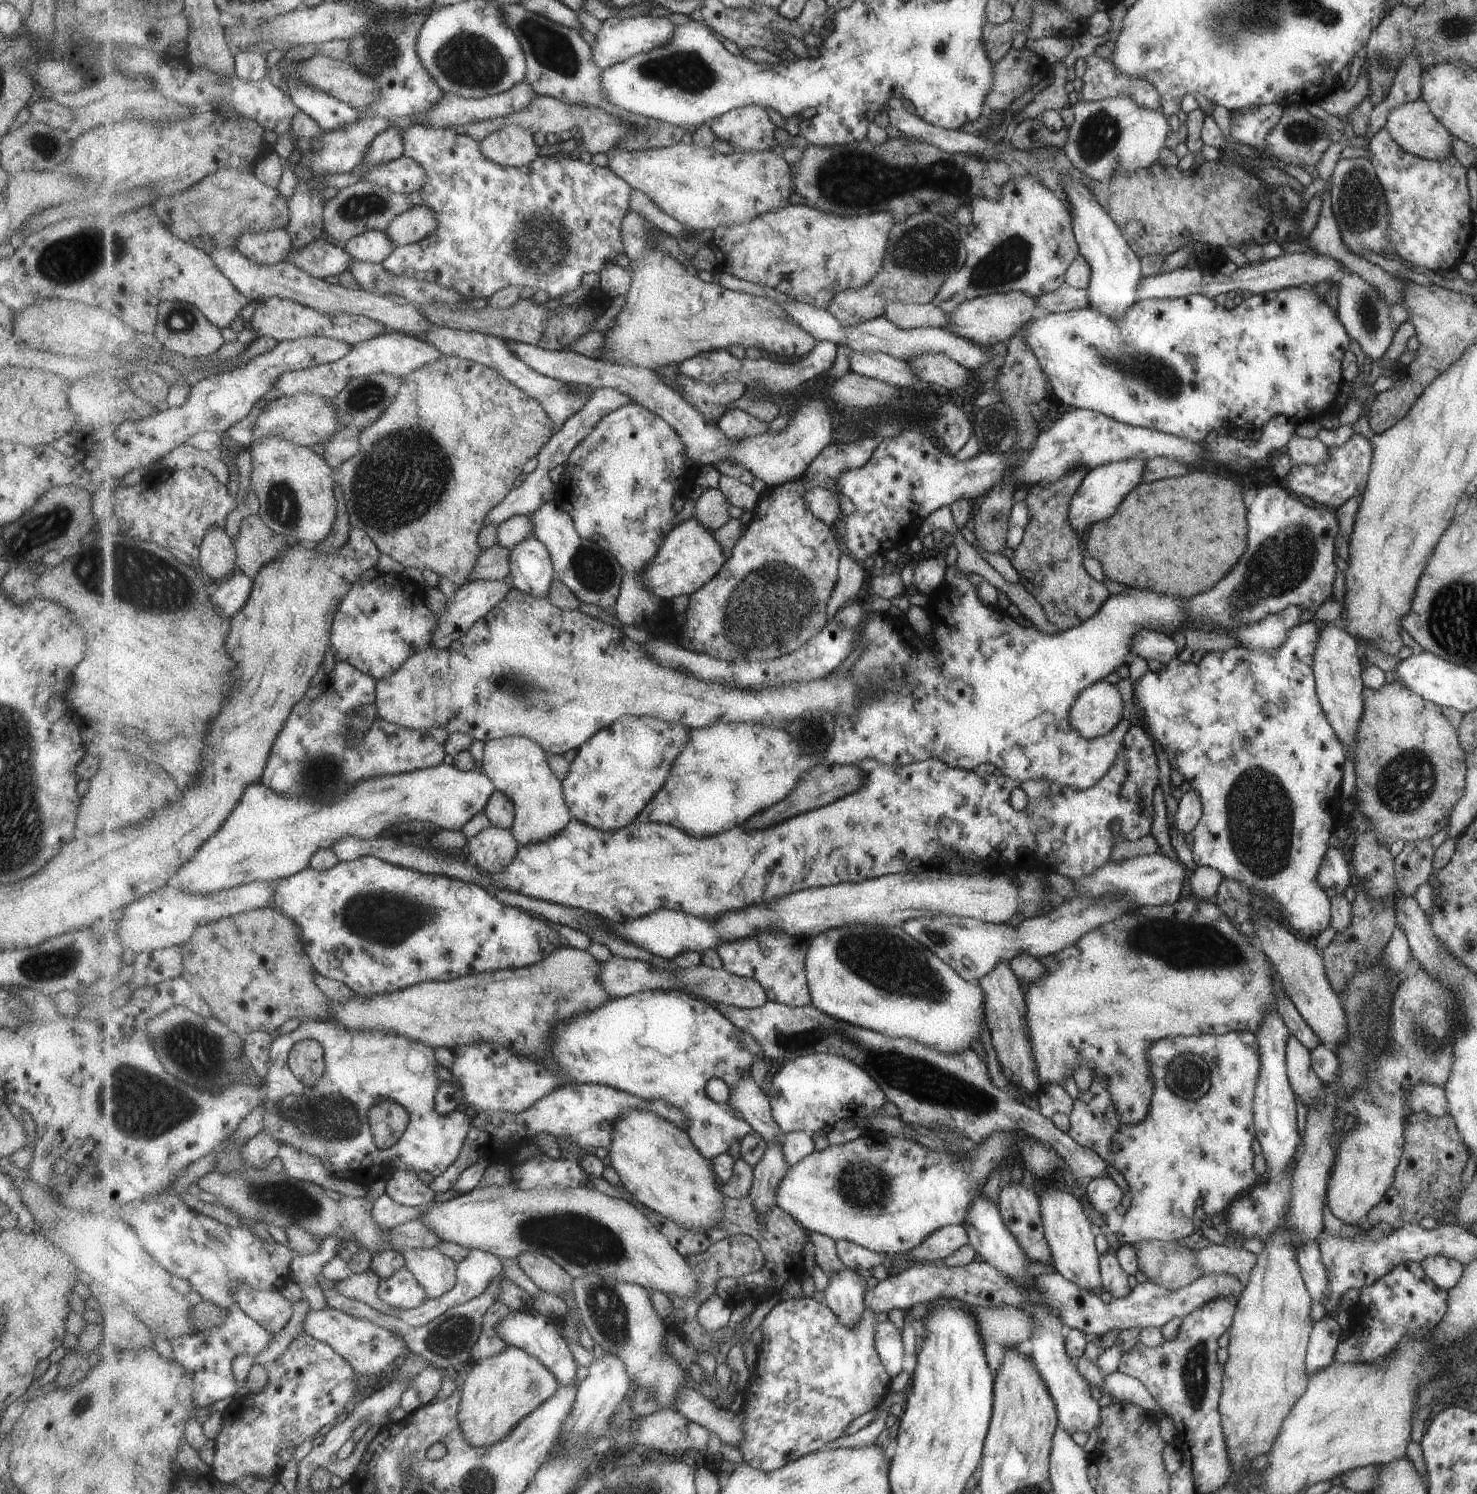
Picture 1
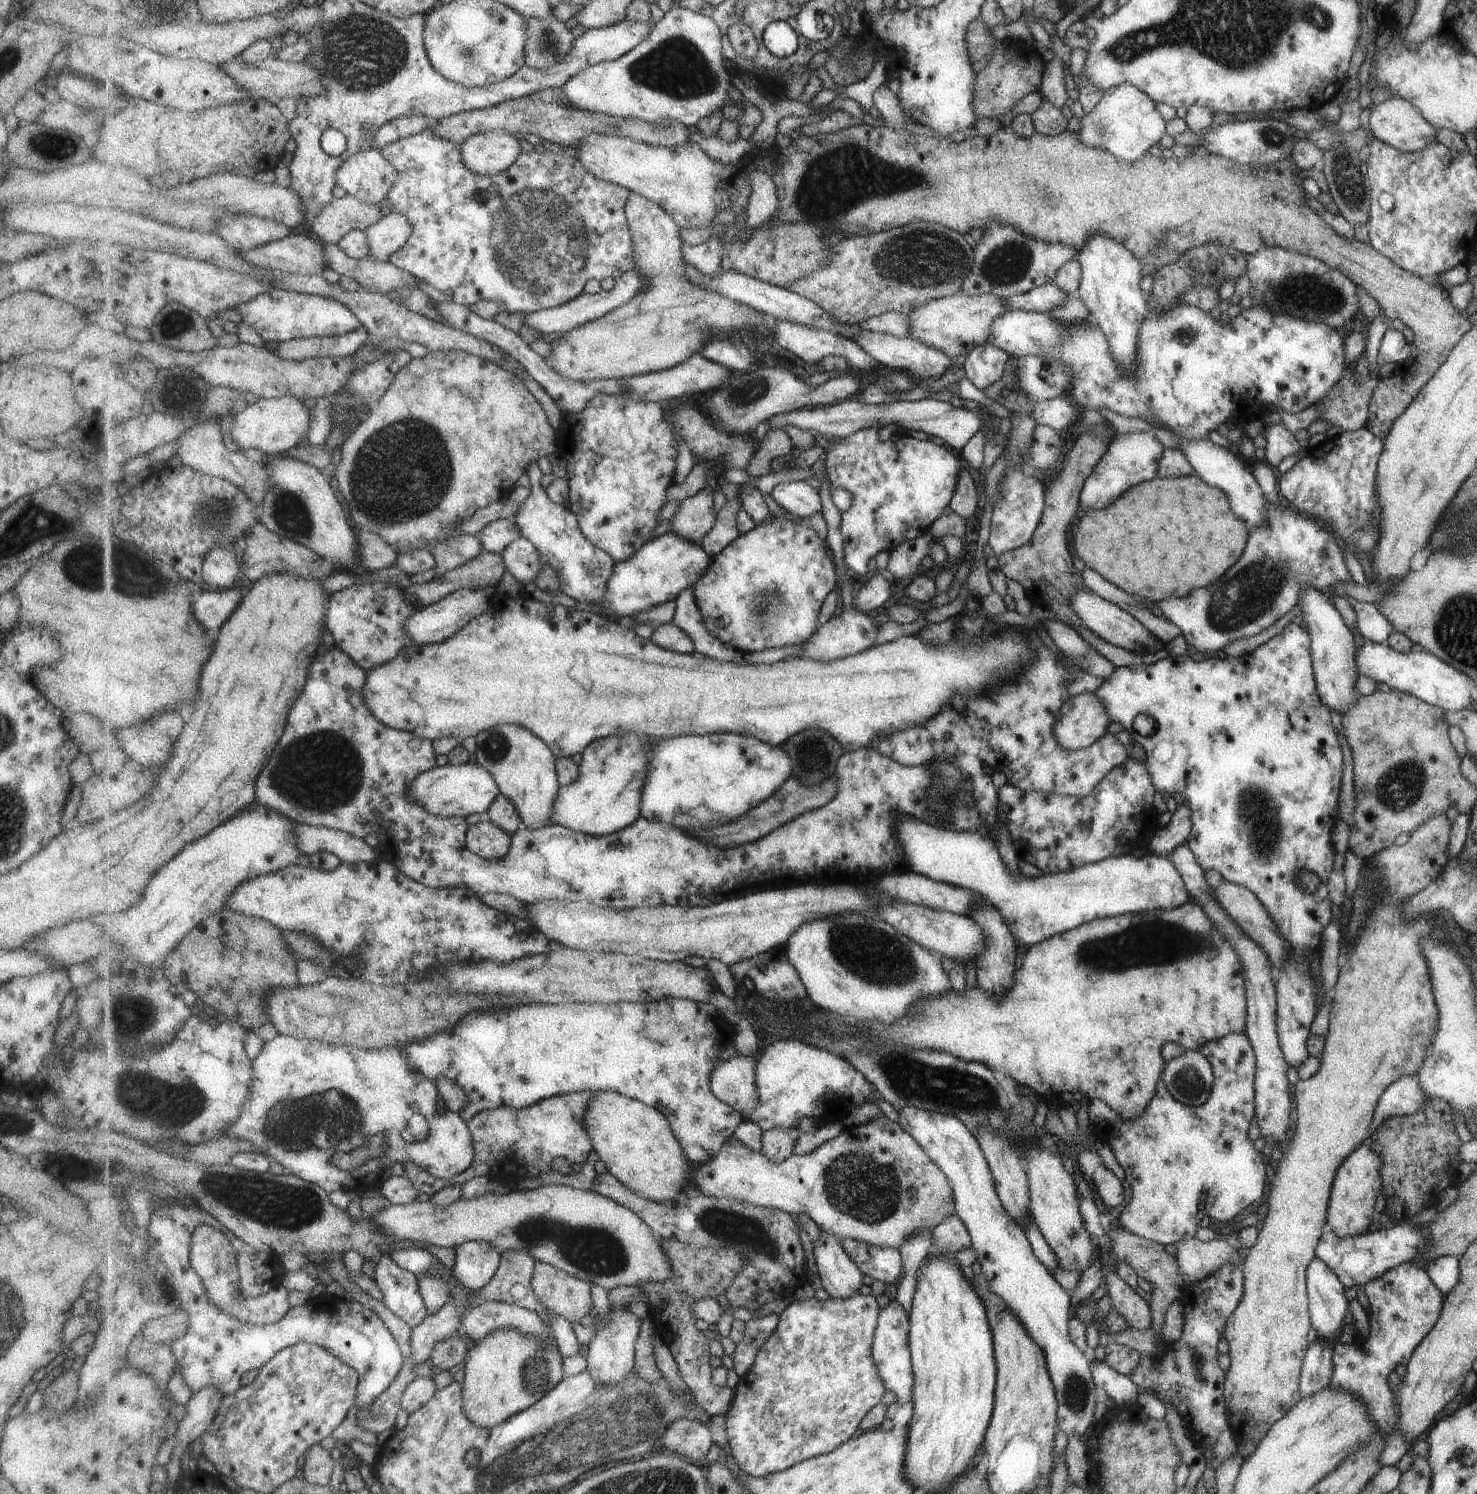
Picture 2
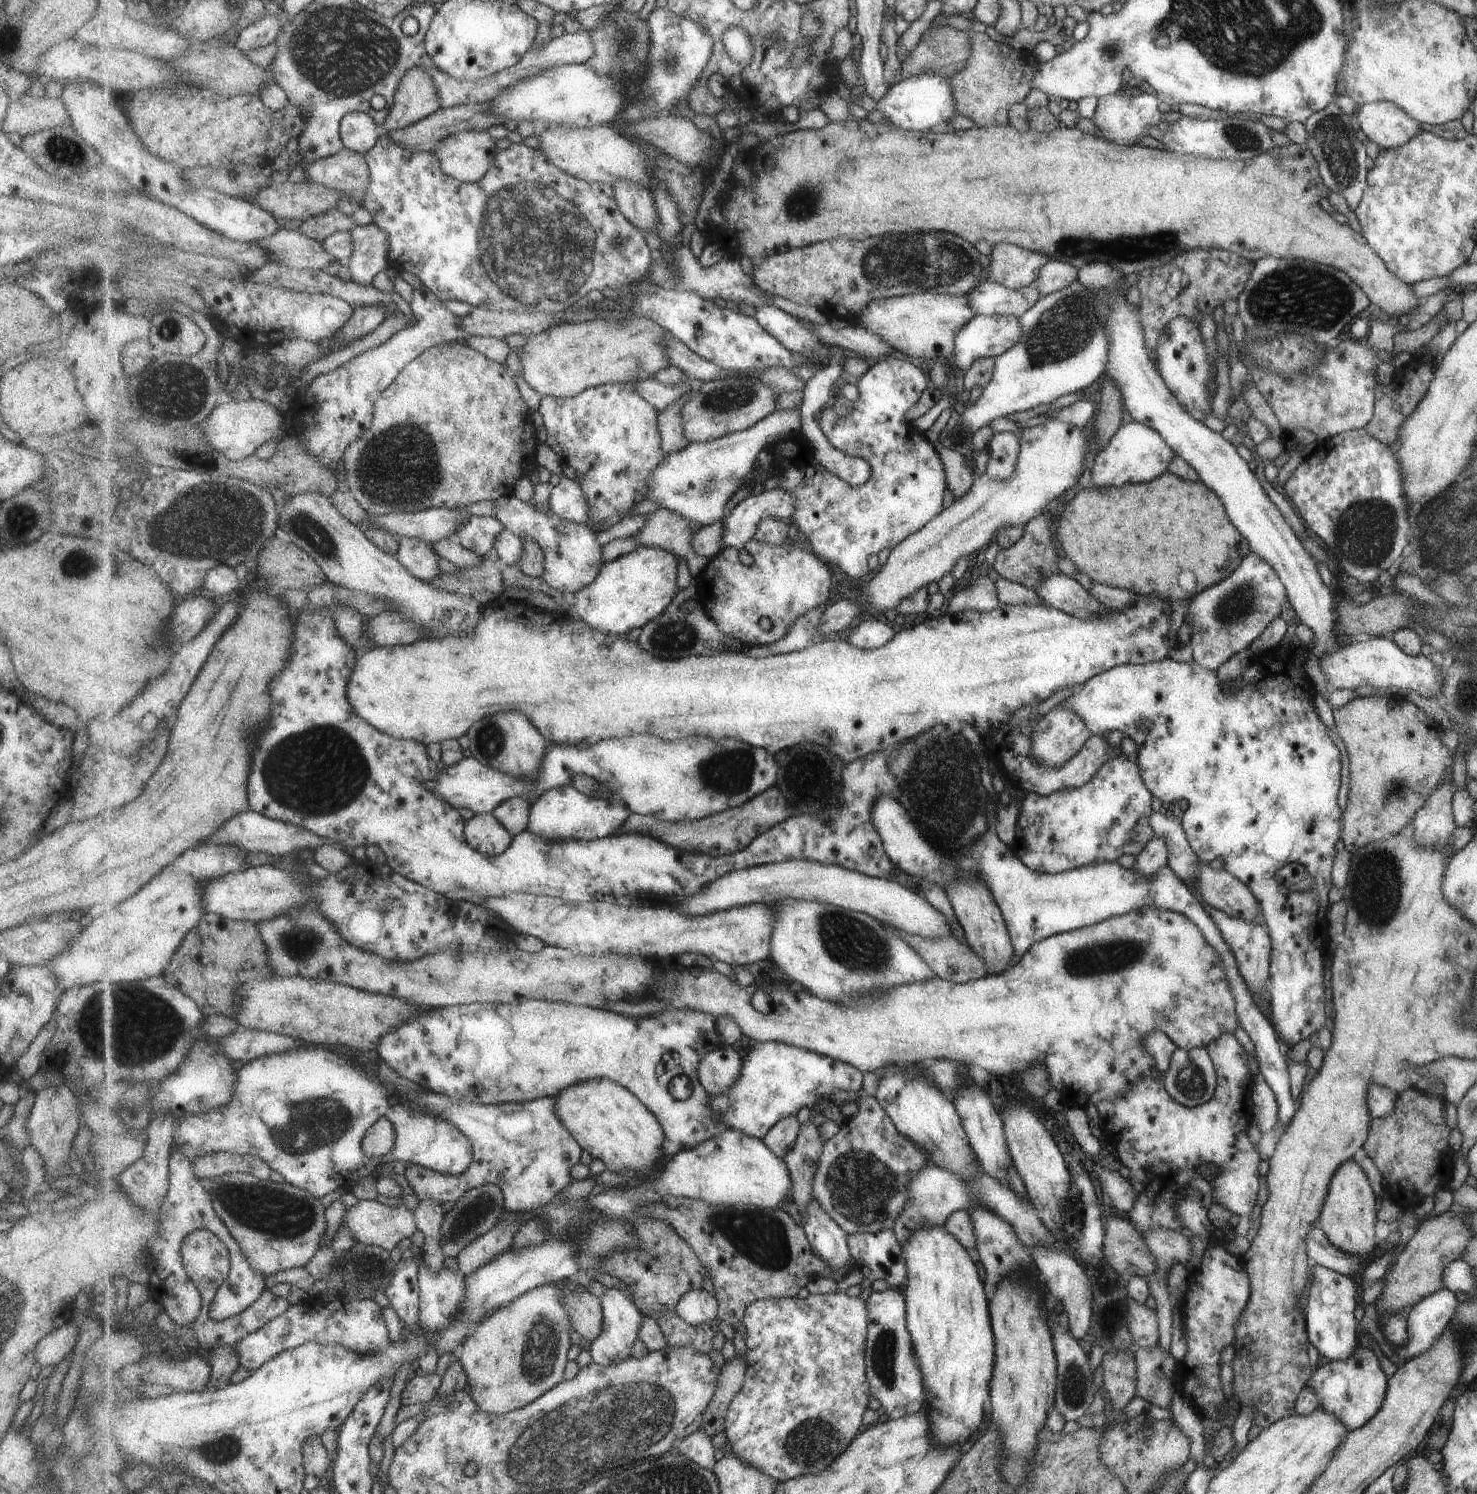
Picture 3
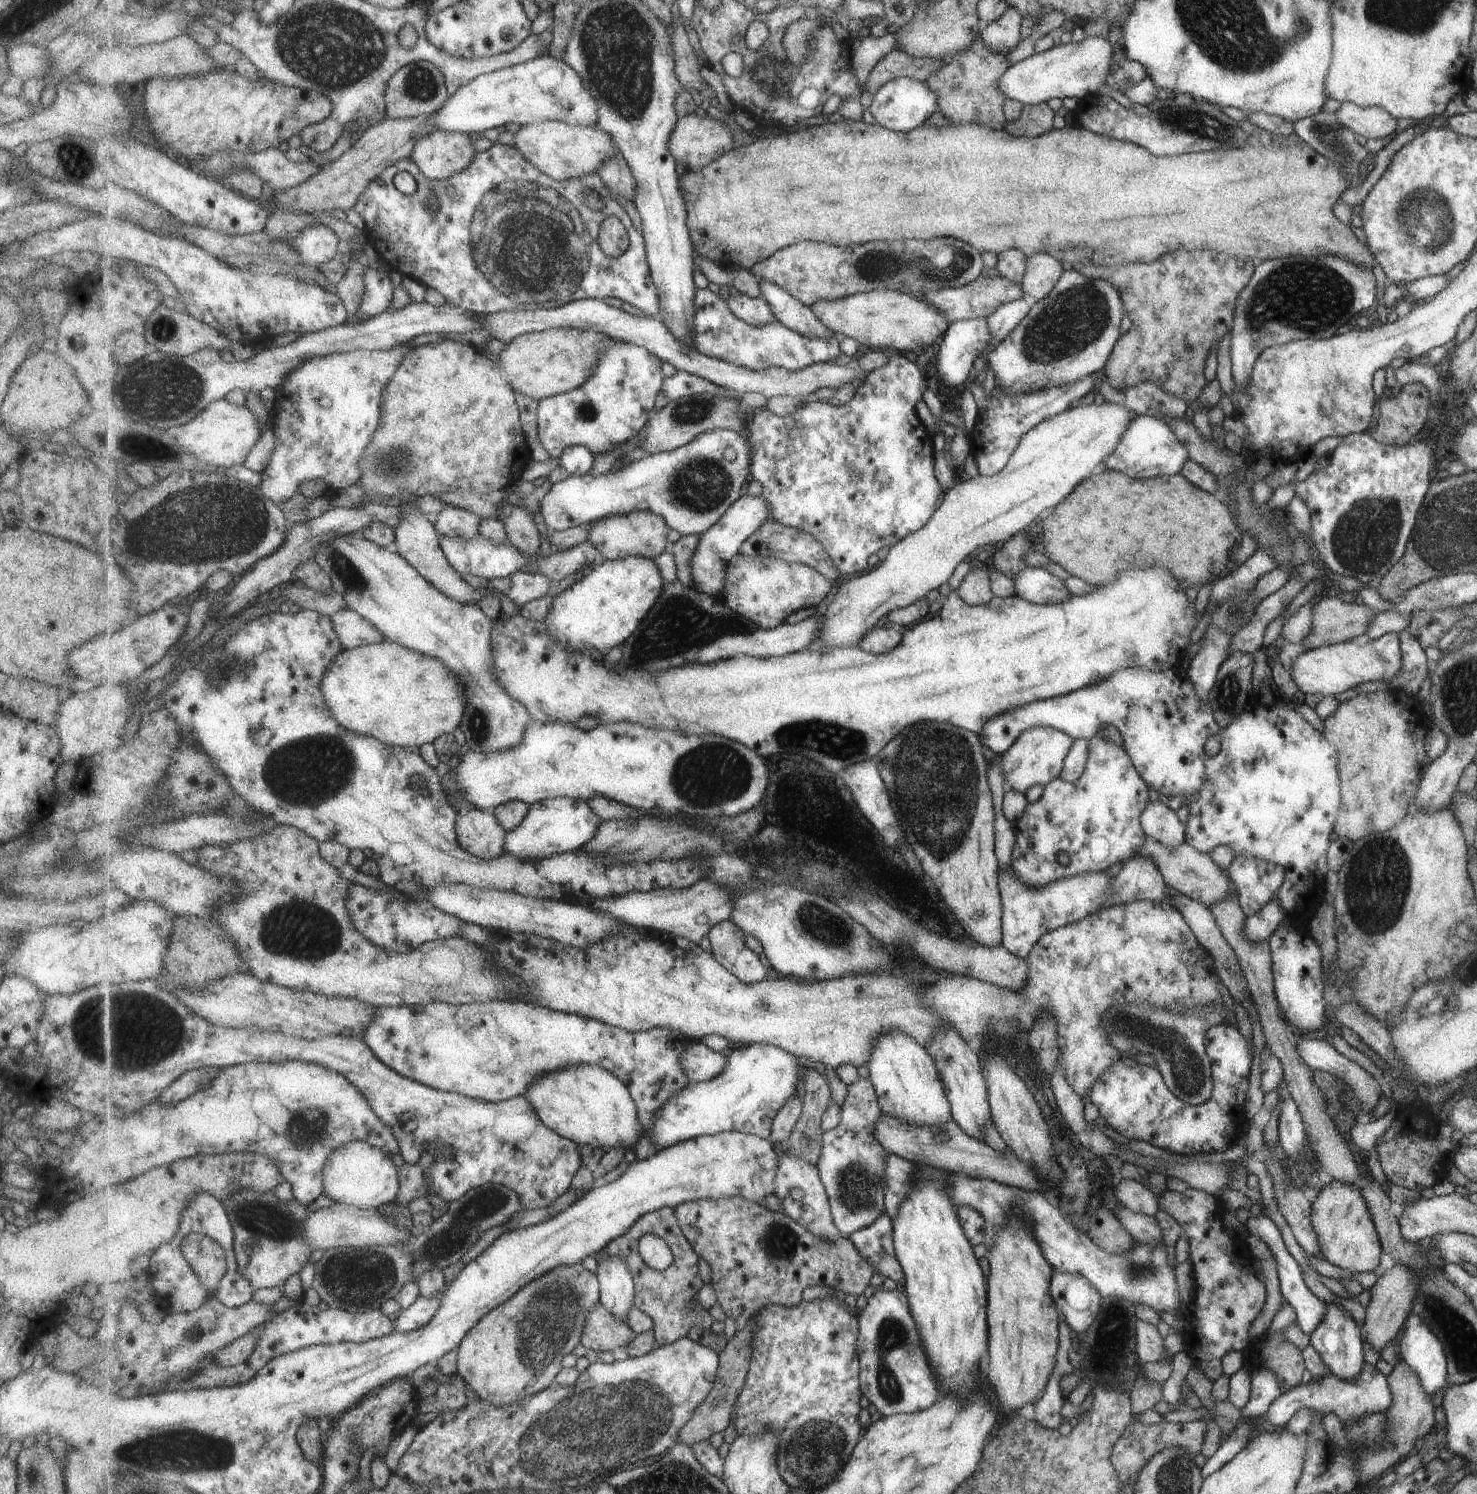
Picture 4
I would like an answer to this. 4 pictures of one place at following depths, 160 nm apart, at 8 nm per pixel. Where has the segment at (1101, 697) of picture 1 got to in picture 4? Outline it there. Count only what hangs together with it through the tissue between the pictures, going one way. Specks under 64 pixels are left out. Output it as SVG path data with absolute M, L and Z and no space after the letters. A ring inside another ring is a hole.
M1032 726L1019 734L1010 747L1001 754L1001 768L1005 786L1024 794L1034 784L1047 784L1059 778L1063 760L1066 758L1074 740L1067 733L1048 726Z

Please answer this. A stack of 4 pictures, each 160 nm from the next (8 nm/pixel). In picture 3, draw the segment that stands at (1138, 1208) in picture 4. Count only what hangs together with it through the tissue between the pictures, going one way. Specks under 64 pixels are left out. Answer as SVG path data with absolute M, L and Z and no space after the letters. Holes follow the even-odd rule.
M1093 1162L1092 1167L1102 1192L1110 1198L1110 1205L1121 1212L1128 1212L1134 1203L1134 1190L1130 1180L1121 1177L1117 1171L1101 1167L1098 1163Z

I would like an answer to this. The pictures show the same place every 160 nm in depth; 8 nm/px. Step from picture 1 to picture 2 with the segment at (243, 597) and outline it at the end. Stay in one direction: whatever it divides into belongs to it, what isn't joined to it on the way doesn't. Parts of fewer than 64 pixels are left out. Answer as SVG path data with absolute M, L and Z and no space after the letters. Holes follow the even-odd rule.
M238 587L202 588L194 601L194 615L206 630L220 629L241 604L243 597Z

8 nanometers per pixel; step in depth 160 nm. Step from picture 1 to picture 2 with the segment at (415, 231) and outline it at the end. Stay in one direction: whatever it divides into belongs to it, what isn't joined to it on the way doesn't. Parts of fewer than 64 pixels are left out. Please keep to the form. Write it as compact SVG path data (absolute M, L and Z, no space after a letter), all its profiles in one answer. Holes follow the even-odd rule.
M403 213L385 215L365 230L370 244L369 258L379 262L389 261L410 239L413 231L412 222Z

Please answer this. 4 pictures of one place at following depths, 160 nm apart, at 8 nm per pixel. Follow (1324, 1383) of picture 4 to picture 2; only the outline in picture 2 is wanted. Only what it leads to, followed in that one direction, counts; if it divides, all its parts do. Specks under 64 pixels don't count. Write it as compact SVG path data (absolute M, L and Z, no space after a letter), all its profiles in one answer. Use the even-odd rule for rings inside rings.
M1415 1261L1401 1263L1381 1276L1366 1282L1364 1292L1369 1302L1367 1312L1369 1332L1365 1338L1356 1337L1349 1343L1335 1343L1332 1348L1332 1375L1329 1386L1345 1389L1363 1401L1377 1430L1385 1436L1377 1464L1393 1467L1406 1453L1406 1444L1399 1430L1399 1416L1394 1394L1387 1387L1387 1375L1397 1364L1405 1364L1417 1343L1435 1324L1444 1295L1439 1292Z

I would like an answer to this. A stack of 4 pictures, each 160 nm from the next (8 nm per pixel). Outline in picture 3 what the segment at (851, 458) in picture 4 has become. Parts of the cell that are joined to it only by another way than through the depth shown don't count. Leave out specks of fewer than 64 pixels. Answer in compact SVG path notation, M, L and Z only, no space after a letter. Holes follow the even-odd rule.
M889 355L887 358L883 358L877 364L873 365L861 378L860 386L862 389L862 393L860 397L854 401L854 409L851 411L849 416L845 418L839 418L839 414L833 410L832 407L828 409L824 409L823 414L821 416L819 422L819 428L823 429L823 432L827 435L827 438L831 441L831 444L846 452L848 455L859 457L869 461L869 464L872 468L872 475L867 482L860 484L859 486L853 486L848 482L845 482L842 478L839 478L836 474L829 472L825 466L823 466L817 457L815 456L815 451L813 445L810 443L810 440L805 436L805 433L794 432L792 435L788 435L783 439L779 439L776 443L769 446L769 450L771 455L773 456L773 462L775 466L775 474L780 477L780 482L778 487L781 487L783 490L789 491L791 494L794 494L797 497L798 504L796 507L798 508L795 511L795 514L791 518L791 523L794 524L798 531L800 532L802 538L810 545L813 552L819 555L827 564L831 564L830 562L837 563L837 566L848 576L853 578L863 578L863 576L867 576L869 574L869 558L873 556L873 554L877 554L877 552L881 552L883 548L889 548L893 550L898 546L899 543L902 543L903 540L907 538L910 534L913 534L915 531L918 531L919 528L925 526L925 524L929 523L931 519L934 518L935 515L938 515L943 509L943 490L945 490L945 475L944 466L941 464L941 460L939 456L937 456L937 452L933 450L933 446L919 434L919 431L916 428L911 426L911 422L905 418L905 414L907 414L907 409L916 402L917 398L919 398L919 394L923 392L923 388L928 386L927 380L925 380L925 376L921 374L921 370L919 368L915 368L913 364L909 364L907 359L902 355Z

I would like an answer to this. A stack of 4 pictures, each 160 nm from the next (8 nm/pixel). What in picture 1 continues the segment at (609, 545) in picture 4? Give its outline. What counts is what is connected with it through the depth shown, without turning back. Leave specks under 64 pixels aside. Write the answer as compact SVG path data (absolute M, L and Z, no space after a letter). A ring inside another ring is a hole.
M704 489L703 493L695 499L694 516L698 518L708 529L715 532L724 524L729 517L730 500L726 494L719 489Z

